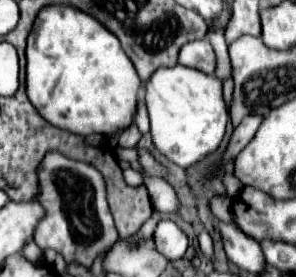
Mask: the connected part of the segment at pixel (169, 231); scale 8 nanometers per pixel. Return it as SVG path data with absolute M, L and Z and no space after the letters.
M162 220L158 224L154 232L154 242L156 242L158 252L164 254L168 260L182 258L188 248L188 238L174 220Z

